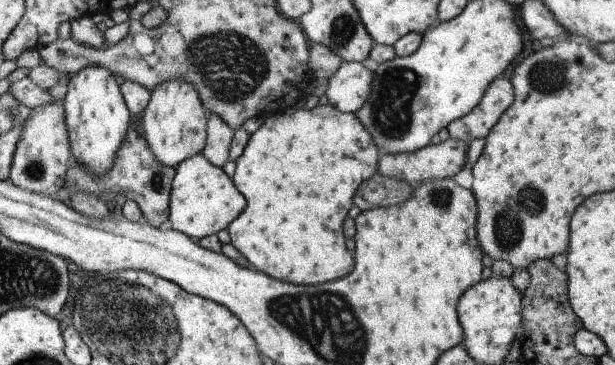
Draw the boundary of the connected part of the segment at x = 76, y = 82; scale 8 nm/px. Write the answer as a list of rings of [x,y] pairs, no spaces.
[[[102,66],[82,68],[81,71],[65,79],[68,91],[63,100],[66,125],[71,138],[71,152],[76,162],[94,175],[106,175],[115,164],[115,158],[127,136],[127,126],[131,122],[129,105],[117,78],[110,69]]]

